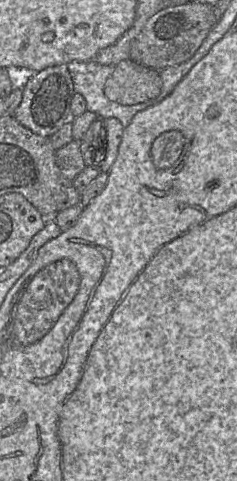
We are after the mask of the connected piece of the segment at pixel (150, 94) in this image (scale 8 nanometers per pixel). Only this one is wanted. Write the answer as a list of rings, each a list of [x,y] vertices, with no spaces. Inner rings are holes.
[[[123,60],[104,85],[104,95],[120,105],[136,105],[156,98],[162,88],[159,71]]]

